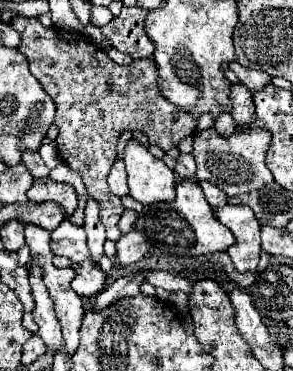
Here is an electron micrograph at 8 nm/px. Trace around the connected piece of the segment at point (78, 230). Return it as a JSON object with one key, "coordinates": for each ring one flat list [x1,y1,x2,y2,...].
{"coordinates":[[64,219,58,229,54,229,50,237,50,247,54,255,64,255,72,263,90,259,90,251,86,247,86,231,82,231,82,227,72,225,68,219]]}

